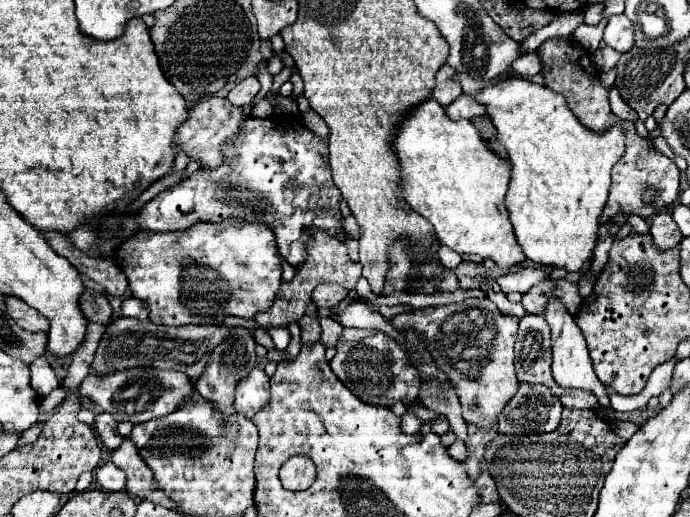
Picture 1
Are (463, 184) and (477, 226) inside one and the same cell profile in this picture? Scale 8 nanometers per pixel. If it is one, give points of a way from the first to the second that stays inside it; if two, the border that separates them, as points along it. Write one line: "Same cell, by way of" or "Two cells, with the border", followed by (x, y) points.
Same cell, by way of (471, 205)

